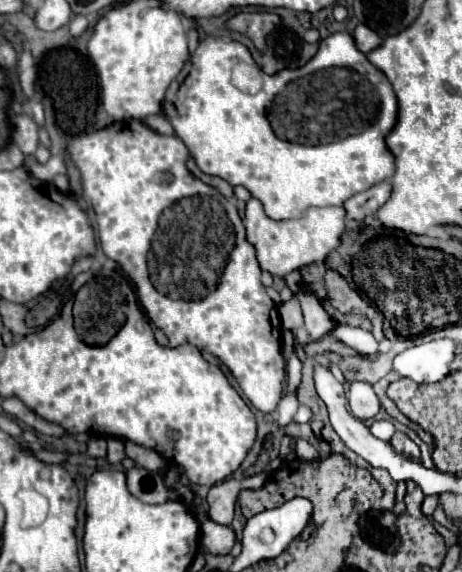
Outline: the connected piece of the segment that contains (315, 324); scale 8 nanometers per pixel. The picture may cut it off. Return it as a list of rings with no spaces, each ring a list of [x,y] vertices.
[[[298,292],[296,298],[302,304],[304,312],[304,326],[310,332],[312,338],[322,338],[328,330],[334,328],[334,320],[328,316],[328,312],[322,308],[320,300],[312,292]]]

